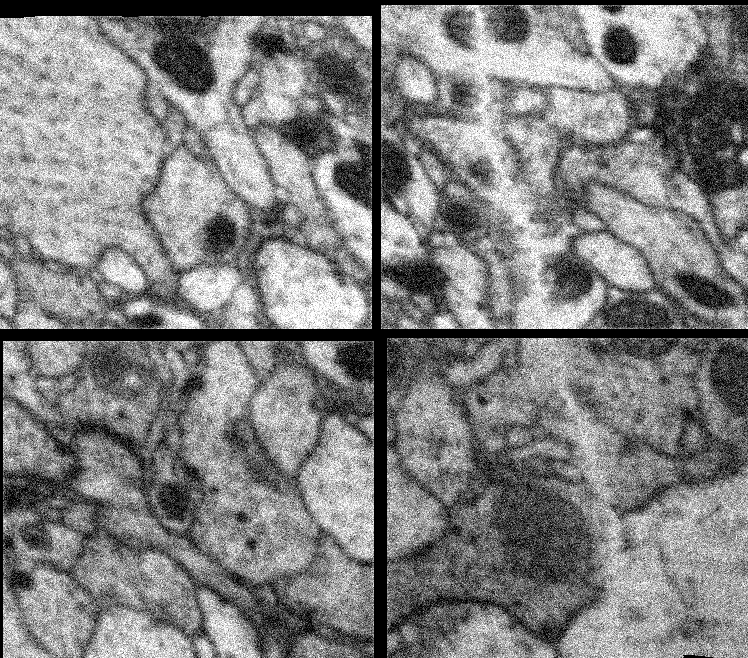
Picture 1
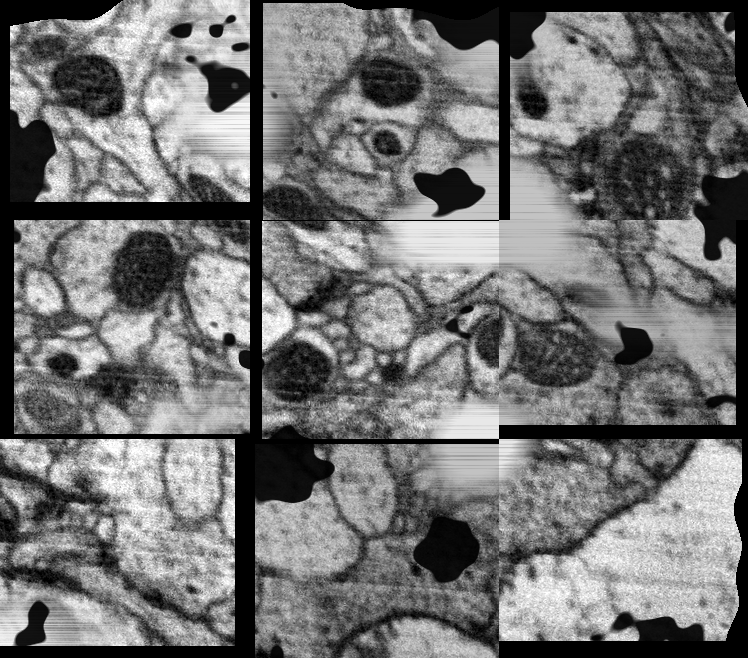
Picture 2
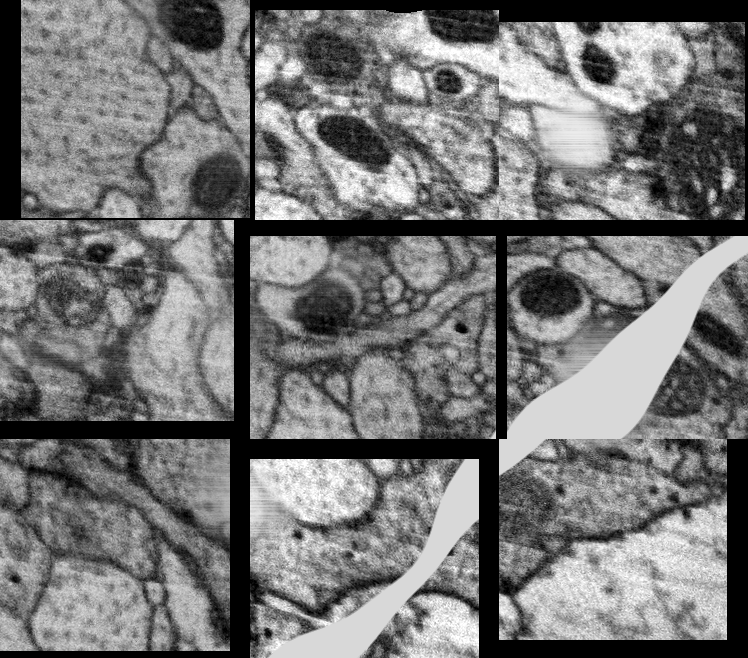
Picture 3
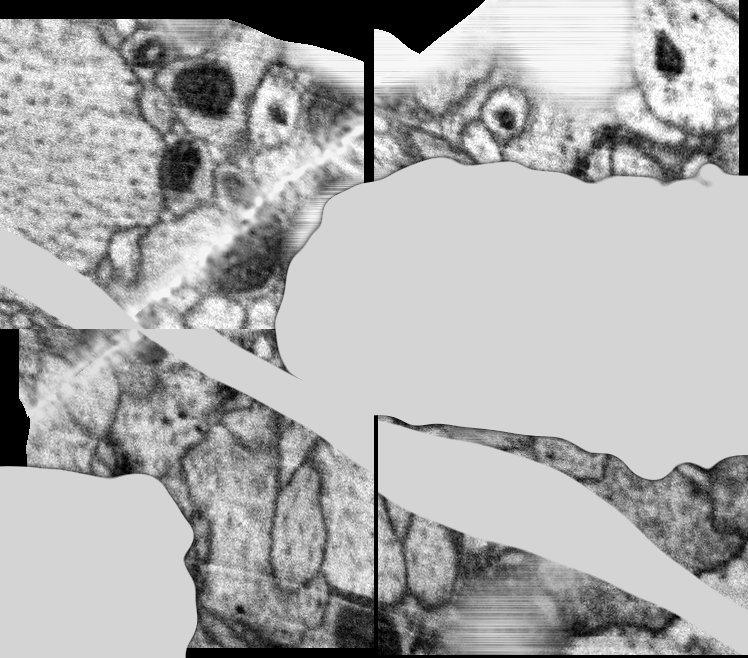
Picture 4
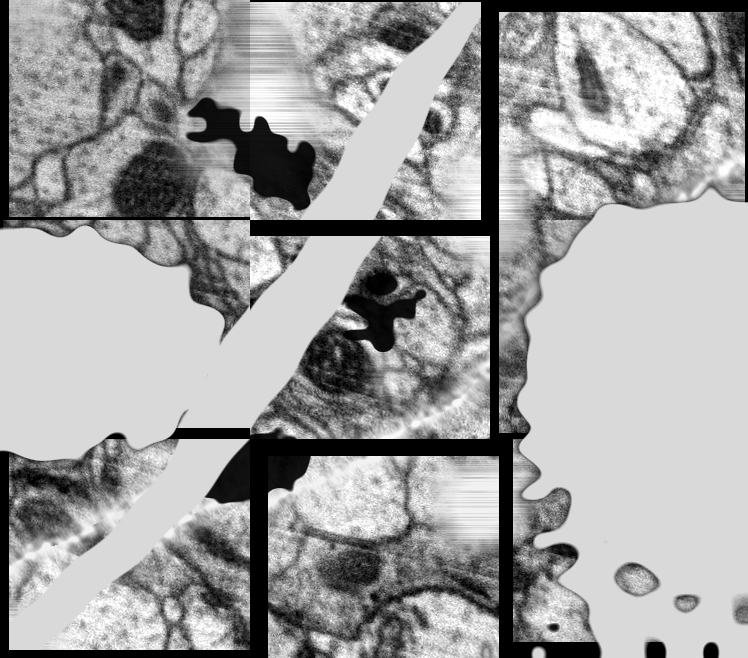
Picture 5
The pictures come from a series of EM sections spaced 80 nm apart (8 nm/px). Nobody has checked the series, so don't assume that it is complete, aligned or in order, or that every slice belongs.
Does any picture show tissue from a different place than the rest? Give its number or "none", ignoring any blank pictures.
none

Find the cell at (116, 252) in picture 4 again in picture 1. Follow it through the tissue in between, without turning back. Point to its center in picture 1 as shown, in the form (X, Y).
(116, 267)

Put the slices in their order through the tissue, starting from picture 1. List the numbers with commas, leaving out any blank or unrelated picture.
1, 3, 2, 5, 4

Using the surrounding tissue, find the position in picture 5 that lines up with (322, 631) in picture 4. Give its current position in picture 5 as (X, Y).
(290, 567)

